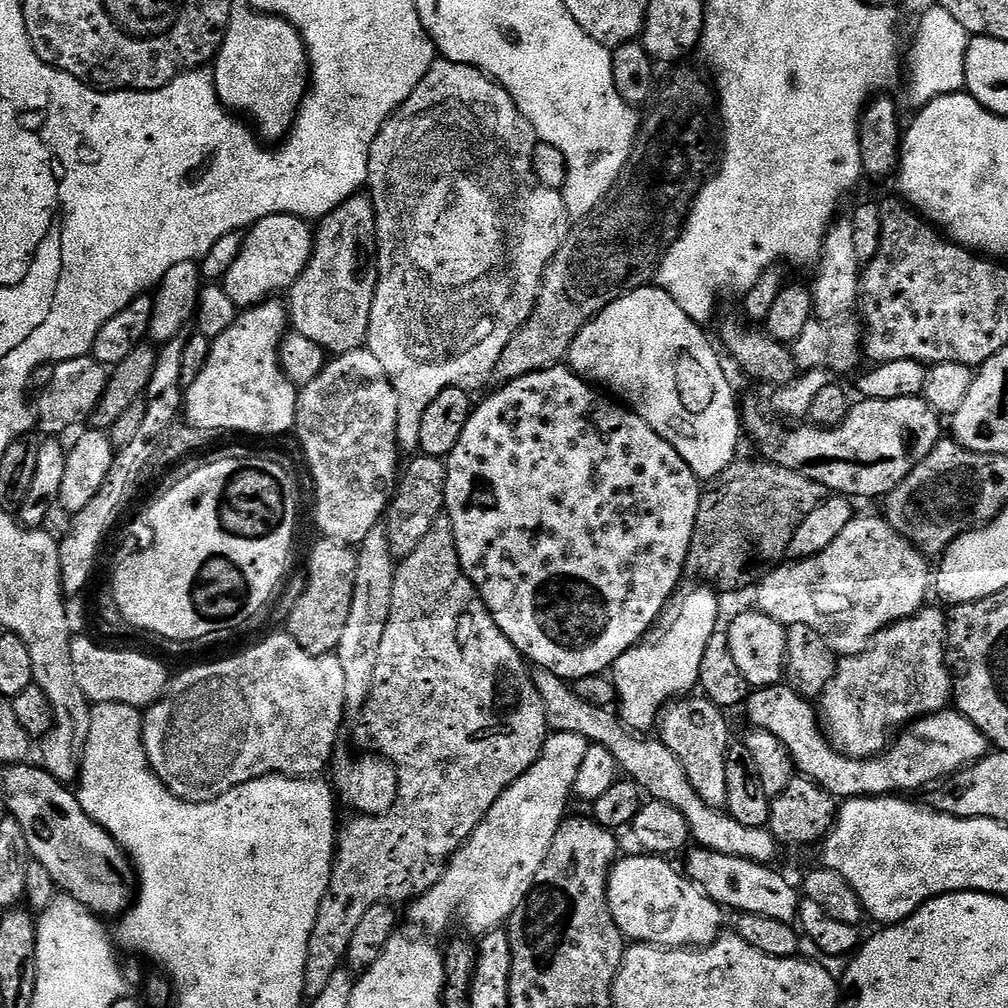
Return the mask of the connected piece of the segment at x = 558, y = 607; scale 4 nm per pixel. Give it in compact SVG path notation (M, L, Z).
M567 366L531 372L492 391L496 392L473 407L466 430L462 430L462 438L458 438L458 446L454 446L452 453L446 457L448 473L444 506L454 530L462 570L486 602L494 622L498 622L506 638L510 638L525 660L537 669L561 676L569 682L607 673L623 652L643 640L673 599L680 579L686 576L702 481L696 477L694 470L690 470L690 466L686 466L686 462L682 462L682 454L678 454L666 438L650 430L650 426L646 426L636 412L609 398Z

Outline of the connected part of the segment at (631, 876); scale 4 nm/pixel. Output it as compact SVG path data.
M639 854L640 856L624 856L621 855L616 863L612 865L608 874L608 905L610 906L610 914L614 918L614 922L618 926L620 933L629 941L639 942L642 944L658 944L662 948L690 948L693 946L703 946L713 944L714 941L722 935L720 928L724 924L725 909L721 905L716 904L709 896L707 896L701 888L697 888L683 871L680 872L671 863L671 859L663 856L653 856L651 854Z

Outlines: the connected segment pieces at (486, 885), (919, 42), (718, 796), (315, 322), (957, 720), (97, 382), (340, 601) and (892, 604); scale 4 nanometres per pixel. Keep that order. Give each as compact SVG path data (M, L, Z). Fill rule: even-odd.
M552 732L540 756L522 778L518 778L490 806L474 834L457 850L444 869L444 877L426 894L411 901L417 929L444 932L460 923L473 937L497 931L523 904L536 883L538 870L550 854L554 834L566 819L568 799L574 796L574 778L586 758L590 741L582 734Z
M942 7L928 9L919 20L908 52L908 100L915 106L929 104L939 96L948 96L965 87L964 63L970 39L967 30Z
M692 694L687 698L673 700L664 709L658 721L658 736L664 741L666 747L682 762L682 770L686 770L686 778L690 778L690 784L700 798L711 808L727 809L727 784L726 784L726 754L730 747L728 740L728 720L725 713L717 704L712 704L700 694Z
M357 194L315 225L312 257L306 270L292 283L286 296L291 331L318 342L328 354L355 352L365 347L370 326L370 306L376 289L376 211L367 195Z
M778 683L771 688L755 689L746 701L747 708L747 723L753 728L770 730L770 734L774 734L784 743L786 750L790 750L797 773L821 784L831 796L837 798L912 794L908 792L916 792L943 776L955 777L956 773L978 763L990 752L988 739L982 730L978 730L970 718L955 710L924 716L907 725L891 741L888 751L879 756L869 756L867 760L854 760L833 748L818 719L813 701L801 696L791 686Z
M91 355L79 356L76 359L59 361L53 369L54 374L50 378L48 386L41 392L36 405L36 428L42 432L41 435L47 437L60 436L62 432L80 425L82 422L87 423L102 394L108 385L109 371L105 365L102 365L93 359Z
M320 538L320 541L312 548L312 553L308 556L308 585L300 592L300 597L296 600L296 605L288 612L287 635L315 656L323 656L335 653L338 642L342 642L342 634L346 630L346 621L350 618L350 606L354 602L354 582L358 574L357 549L347 544L340 543L339 540Z
M853 515L850 526L846 526L846 530L842 530L842 534L838 534L838 538L834 538L826 550L805 560L784 562L773 567L776 569L756 588L755 607L779 624L801 624L818 630L818 634L826 638L833 652L841 657L866 651L872 639L883 628L919 612L925 607L927 600L924 599L928 592L930 596L934 584L933 569L928 569L929 557L919 552L906 538L902 538L902 534L895 532L887 520L876 516Z

